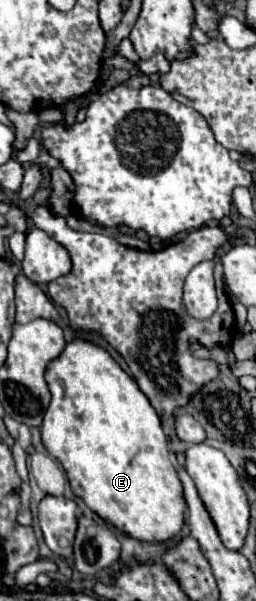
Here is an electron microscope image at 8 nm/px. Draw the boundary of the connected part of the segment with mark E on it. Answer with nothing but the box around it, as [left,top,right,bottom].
[40,339,184,541]

